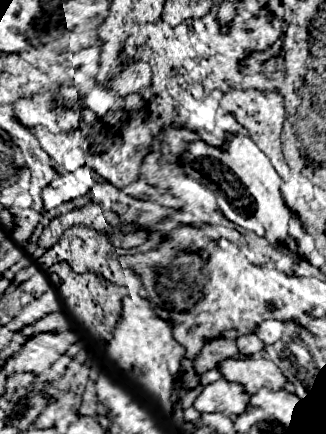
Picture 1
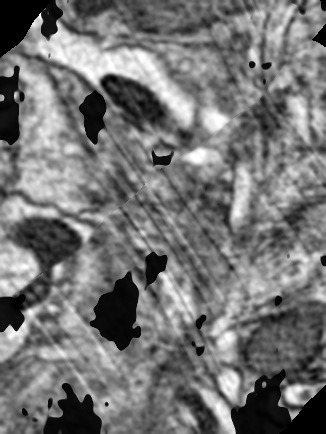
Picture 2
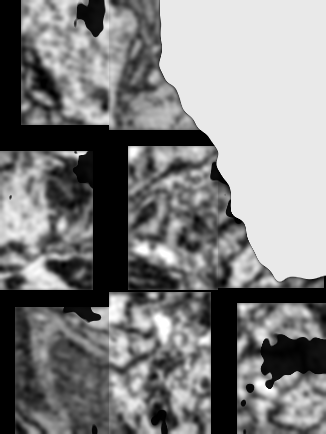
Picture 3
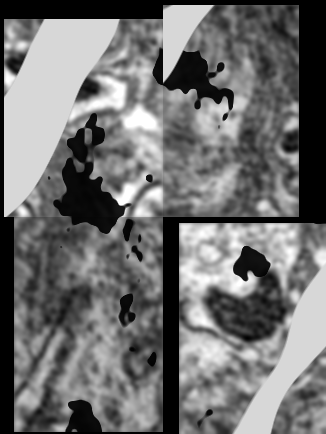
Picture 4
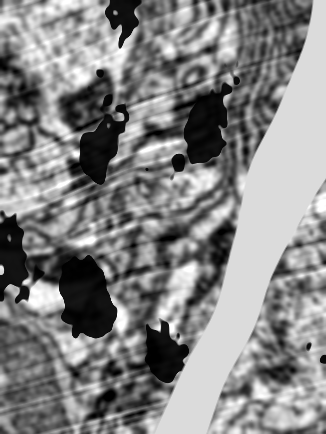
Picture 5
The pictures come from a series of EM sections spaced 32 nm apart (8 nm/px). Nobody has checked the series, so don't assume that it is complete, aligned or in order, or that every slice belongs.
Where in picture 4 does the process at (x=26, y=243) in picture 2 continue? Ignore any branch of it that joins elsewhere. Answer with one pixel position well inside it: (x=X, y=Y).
(x=239, y=291)

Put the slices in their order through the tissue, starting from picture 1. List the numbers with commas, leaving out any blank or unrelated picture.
1, 3, 5, 2, 4

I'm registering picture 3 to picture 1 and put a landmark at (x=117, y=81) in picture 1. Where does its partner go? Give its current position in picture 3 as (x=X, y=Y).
(x=290, y=317)

